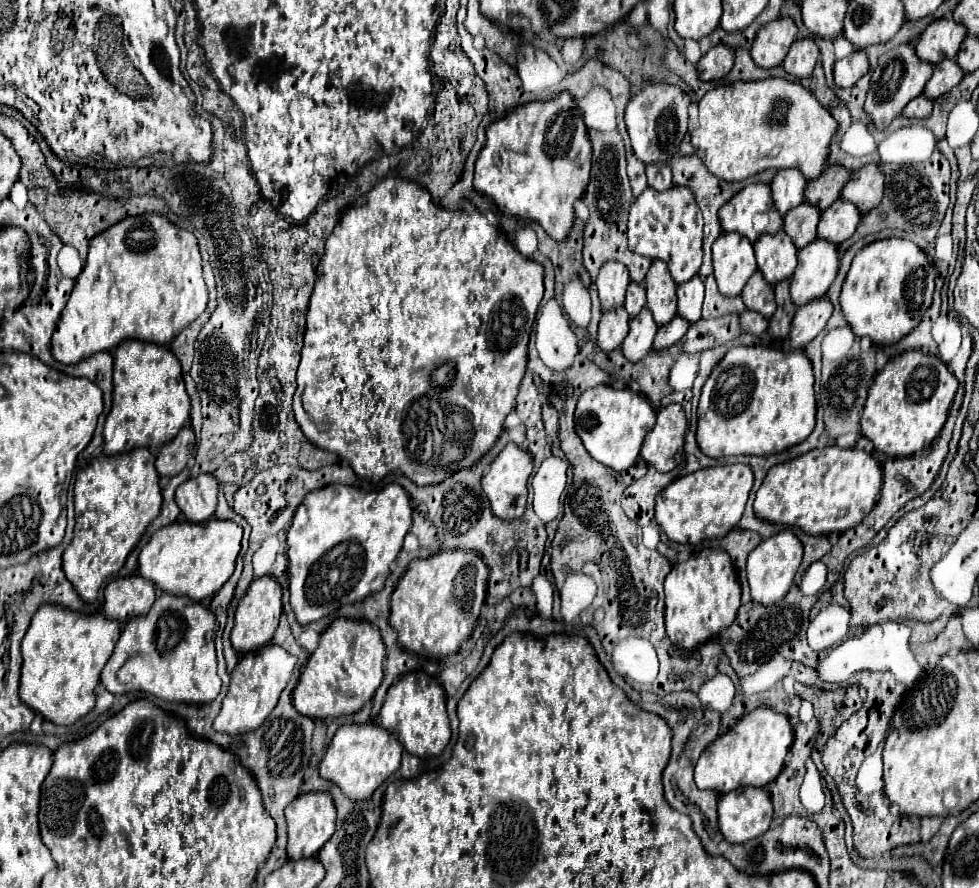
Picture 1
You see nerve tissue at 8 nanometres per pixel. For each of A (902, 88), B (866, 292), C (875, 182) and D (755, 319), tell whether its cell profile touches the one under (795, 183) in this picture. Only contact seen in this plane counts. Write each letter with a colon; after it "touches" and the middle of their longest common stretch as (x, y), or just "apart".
A: apart
B: apart
C: apart
D: apart

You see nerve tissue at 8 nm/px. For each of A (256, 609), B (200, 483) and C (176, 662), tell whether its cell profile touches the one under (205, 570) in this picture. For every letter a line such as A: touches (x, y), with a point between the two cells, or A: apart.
A: apart
B: touches (199, 522)
C: touches (181, 595)

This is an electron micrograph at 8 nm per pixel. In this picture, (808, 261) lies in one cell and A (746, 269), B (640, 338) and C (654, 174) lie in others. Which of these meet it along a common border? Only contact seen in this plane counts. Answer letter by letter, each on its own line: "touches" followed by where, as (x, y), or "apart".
A: apart
B: apart
C: apart

